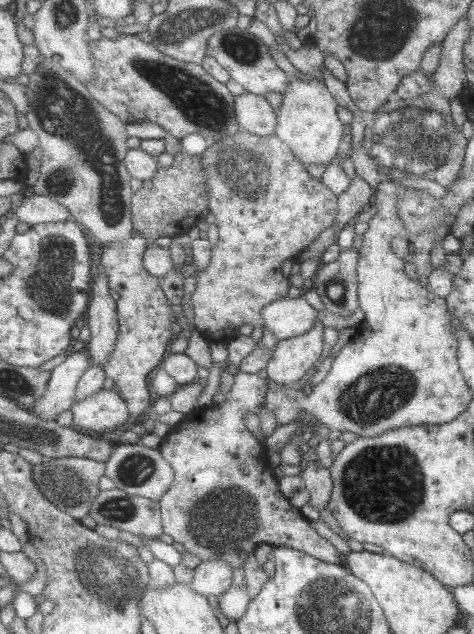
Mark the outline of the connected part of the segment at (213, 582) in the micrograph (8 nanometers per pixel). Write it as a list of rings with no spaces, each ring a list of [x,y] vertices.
[[[224,557],[203,561],[190,585],[206,597],[220,598],[234,587],[234,569],[233,564]]]

